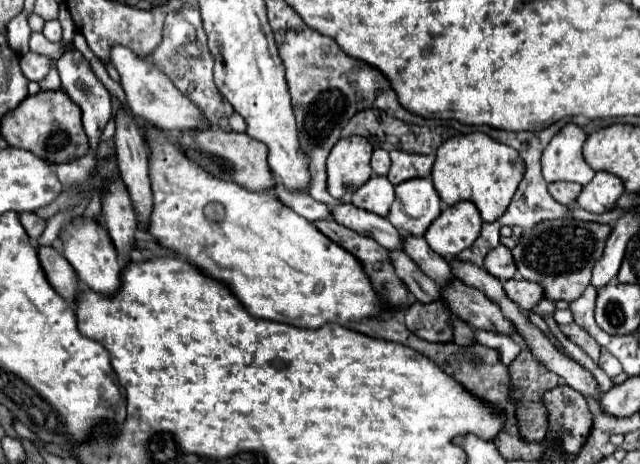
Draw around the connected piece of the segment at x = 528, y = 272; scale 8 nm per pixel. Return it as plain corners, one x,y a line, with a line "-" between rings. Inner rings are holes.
554,219
554,221
542,221
530,231
526,231
518,245
512,249
512,255
518,265
518,273
534,283
540,283
544,287
544,295
558,301
574,301
584,293
584,289
590,285
590,269
592,265
602,257
606,239
610,235
610,225
600,225
594,221
580,221
580,219

